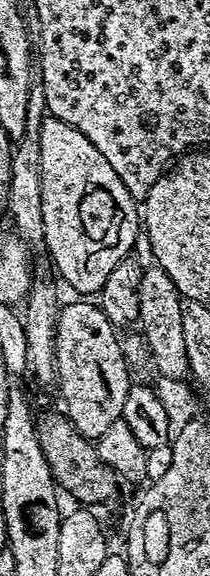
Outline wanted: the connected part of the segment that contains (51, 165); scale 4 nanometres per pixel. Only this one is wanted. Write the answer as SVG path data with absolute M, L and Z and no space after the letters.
M49 114L44 117L42 122L40 146L42 148L42 226L46 226L44 241L48 247L47 253L52 261L52 267L70 287L77 288L80 291L77 293L99 293L100 287L106 282L106 278L110 278L110 270L114 270L114 266L120 264L124 257L133 251L132 247L136 244L136 235L141 235L142 216L138 211L138 202L130 194L130 190L126 190L126 186L122 186L122 178L118 178L118 174L114 174L114 166L110 166L110 162L106 162L106 158L102 158L98 146L94 146L94 142L90 142L90 138L86 138L86 134L82 134L82 130L78 130L67 124L66 121L59 120L56 116Z

